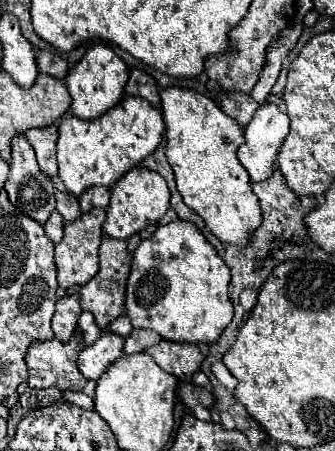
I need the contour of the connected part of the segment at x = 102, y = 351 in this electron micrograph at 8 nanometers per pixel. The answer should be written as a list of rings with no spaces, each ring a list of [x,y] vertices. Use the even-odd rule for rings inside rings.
[[[102,332],[96,342],[86,346],[78,356],[78,370],[88,380],[98,380],[100,374],[122,356],[124,336],[114,332]]]

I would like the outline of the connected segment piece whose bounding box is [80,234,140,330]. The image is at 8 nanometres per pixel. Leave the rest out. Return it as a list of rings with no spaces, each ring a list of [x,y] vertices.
[[[138,234],[128,236],[124,240],[114,240],[110,236],[104,236],[102,244],[100,244],[100,270],[80,290],[82,310],[92,312],[94,320],[96,320],[96,326],[102,328],[102,330],[106,330],[106,326],[110,322],[114,322],[116,318],[126,314],[126,282],[128,282],[128,276],[130,276],[130,264],[132,264],[132,258],[134,258],[134,252],[136,252],[138,244],[140,244]]]

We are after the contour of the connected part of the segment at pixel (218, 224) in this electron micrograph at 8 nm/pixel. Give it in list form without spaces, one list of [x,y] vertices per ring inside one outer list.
[[[168,86],[168,88],[160,90],[160,98],[162,98],[162,116],[166,122],[166,158],[174,170],[178,192],[180,192],[184,204],[188,208],[192,208],[194,212],[198,212],[206,220],[206,224],[208,224],[210,232],[214,232],[214,236],[218,236],[220,240],[226,240],[230,244],[244,246],[248,242],[250,234],[260,226],[262,218],[260,218],[258,200],[250,188],[250,178],[248,178],[244,166],[236,158],[236,150],[244,138],[242,126],[234,118],[224,114],[216,106],[214,100],[206,98],[204,94],[198,94],[196,90]]]

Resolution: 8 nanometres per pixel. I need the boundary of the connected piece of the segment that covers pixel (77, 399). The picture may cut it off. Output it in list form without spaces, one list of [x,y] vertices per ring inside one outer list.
[[[64,392],[64,398],[84,410],[94,410],[94,400],[82,392]]]

